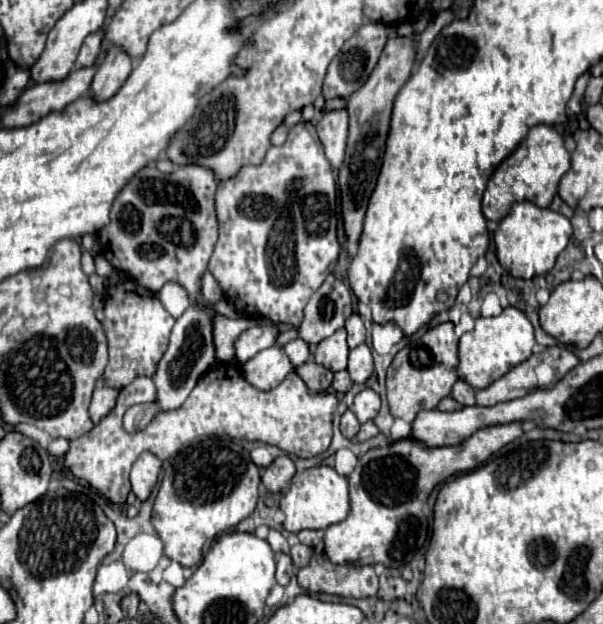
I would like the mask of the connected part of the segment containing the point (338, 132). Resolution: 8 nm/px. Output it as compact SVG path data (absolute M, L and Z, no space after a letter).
M332 110L322 116L322 120L316 124L318 138L324 146L326 158L334 168L342 166L344 160L344 148L346 148L346 136L348 136L348 114L346 110Z

